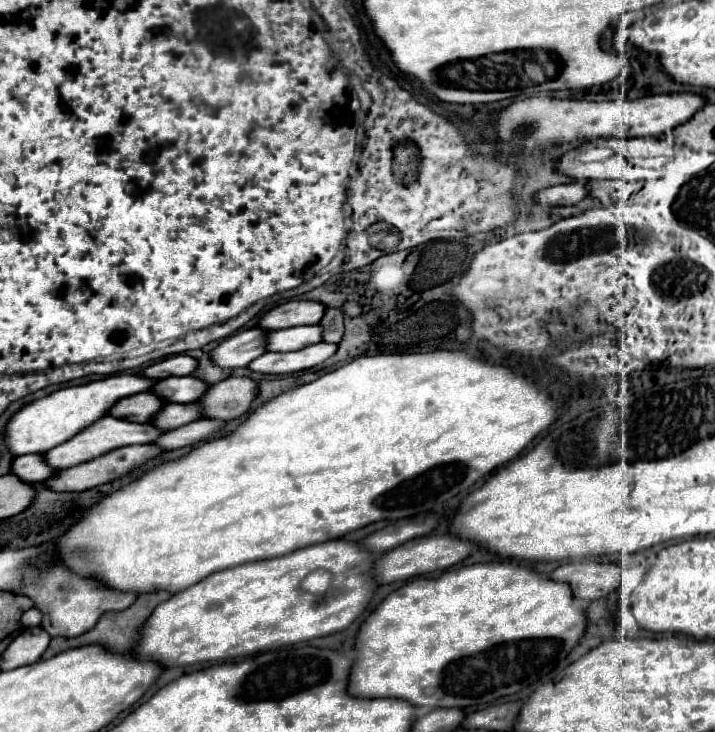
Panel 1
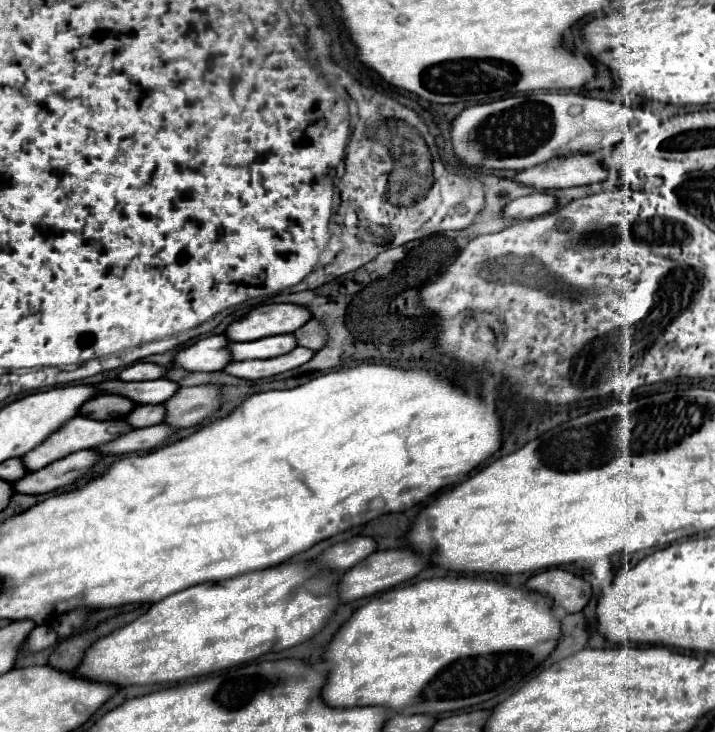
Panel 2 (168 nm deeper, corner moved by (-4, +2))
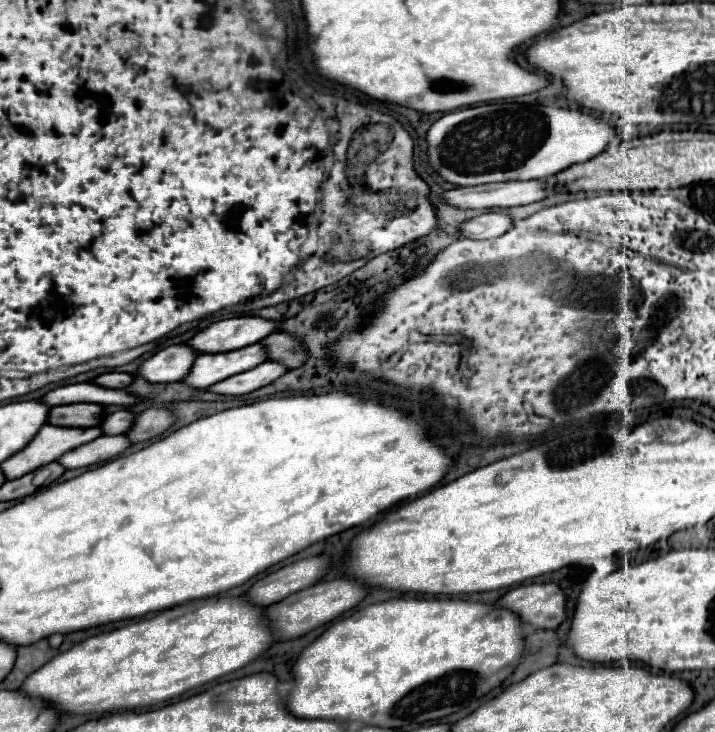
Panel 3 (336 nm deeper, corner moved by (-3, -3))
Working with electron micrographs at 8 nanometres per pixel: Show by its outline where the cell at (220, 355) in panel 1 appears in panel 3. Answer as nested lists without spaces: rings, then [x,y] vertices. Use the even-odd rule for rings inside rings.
[[[187,344],[169,346],[145,360],[139,368],[139,374],[149,382],[177,382],[183,380],[187,372],[191,372],[197,356],[199,352]]]

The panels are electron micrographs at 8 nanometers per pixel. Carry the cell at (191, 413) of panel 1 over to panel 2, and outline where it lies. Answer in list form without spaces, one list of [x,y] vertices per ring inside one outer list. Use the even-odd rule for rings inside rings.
[[[136,405],[124,421],[132,427],[152,427],[164,421],[164,407],[162,405]]]

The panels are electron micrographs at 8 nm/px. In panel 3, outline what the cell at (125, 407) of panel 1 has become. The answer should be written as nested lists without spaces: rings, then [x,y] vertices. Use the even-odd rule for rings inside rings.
[[[65,404],[51,408],[55,426],[75,426],[89,428],[103,424],[105,408],[99,404]]]

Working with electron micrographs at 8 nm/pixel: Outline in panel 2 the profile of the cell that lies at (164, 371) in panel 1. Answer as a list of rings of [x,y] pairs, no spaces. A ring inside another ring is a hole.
[[[134,363],[120,371],[122,381],[148,381],[148,379],[160,379],[164,375],[164,369],[154,363]]]

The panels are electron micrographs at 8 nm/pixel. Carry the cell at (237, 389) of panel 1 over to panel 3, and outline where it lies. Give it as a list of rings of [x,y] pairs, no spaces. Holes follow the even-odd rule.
[[[151,406],[135,418],[135,424],[131,432],[127,432],[127,436],[133,442],[147,442],[161,436],[165,430],[169,430],[175,424],[175,420],[177,420],[177,414],[173,410]]]

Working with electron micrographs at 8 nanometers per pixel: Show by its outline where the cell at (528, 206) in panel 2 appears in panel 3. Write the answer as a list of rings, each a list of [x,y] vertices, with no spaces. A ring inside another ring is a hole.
[[[487,212],[481,216],[471,218],[467,224],[463,224],[461,232],[463,238],[473,238],[473,240],[485,240],[485,238],[495,238],[505,234],[507,230],[513,228],[517,220],[505,212]]]

